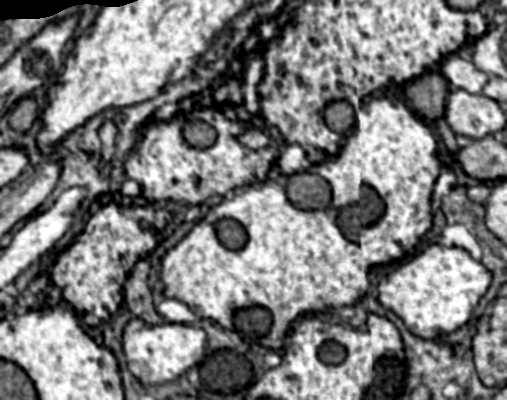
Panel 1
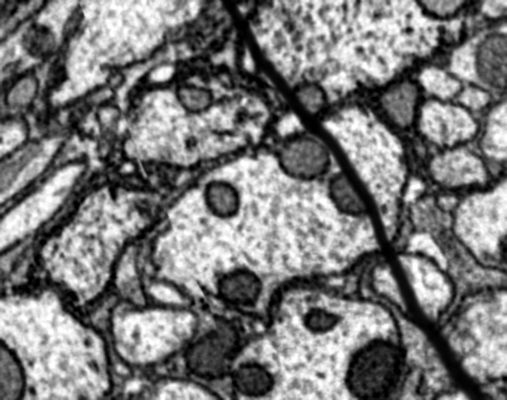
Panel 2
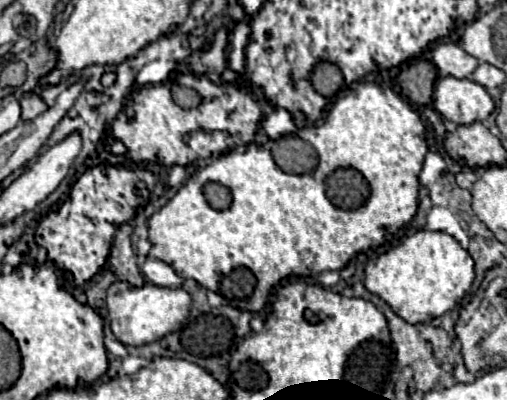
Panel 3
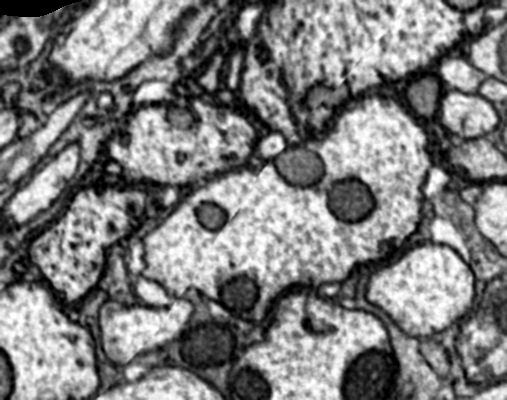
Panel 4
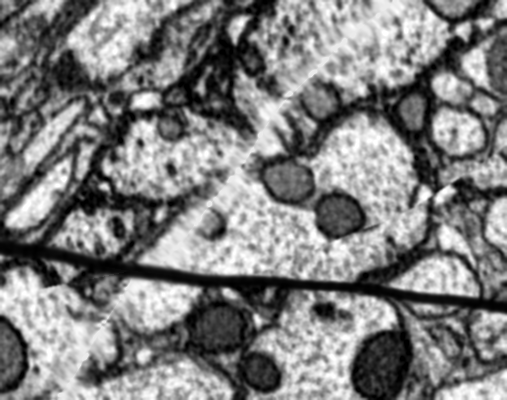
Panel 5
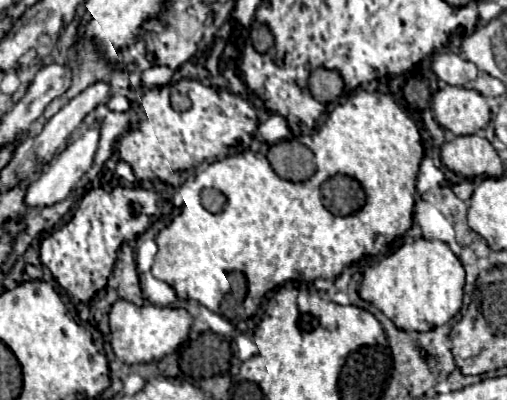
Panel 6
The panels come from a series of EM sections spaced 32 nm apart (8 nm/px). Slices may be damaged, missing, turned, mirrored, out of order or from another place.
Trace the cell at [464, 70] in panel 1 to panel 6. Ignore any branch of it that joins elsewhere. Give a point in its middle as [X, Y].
[455, 71]

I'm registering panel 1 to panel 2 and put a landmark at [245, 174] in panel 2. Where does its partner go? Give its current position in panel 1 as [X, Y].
[253, 207]

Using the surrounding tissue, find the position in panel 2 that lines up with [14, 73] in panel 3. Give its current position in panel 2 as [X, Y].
[25, 89]

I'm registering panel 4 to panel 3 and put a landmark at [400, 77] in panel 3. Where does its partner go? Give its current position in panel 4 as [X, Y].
[405, 91]

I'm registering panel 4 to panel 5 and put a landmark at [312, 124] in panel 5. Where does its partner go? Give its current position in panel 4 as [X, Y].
[324, 109]

